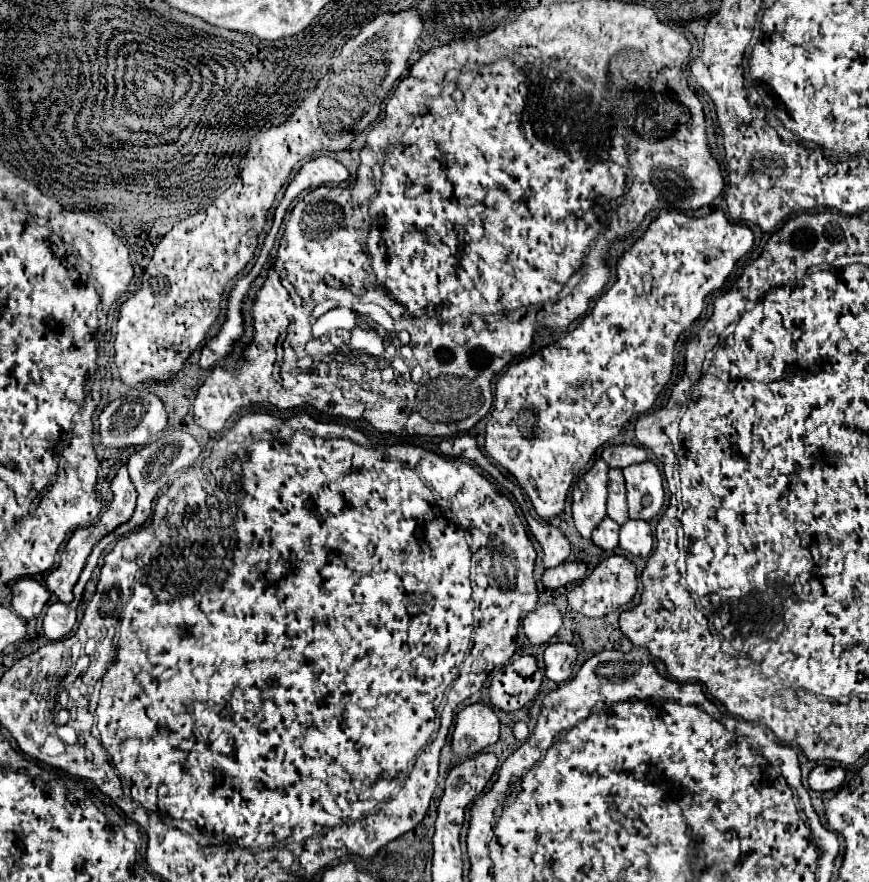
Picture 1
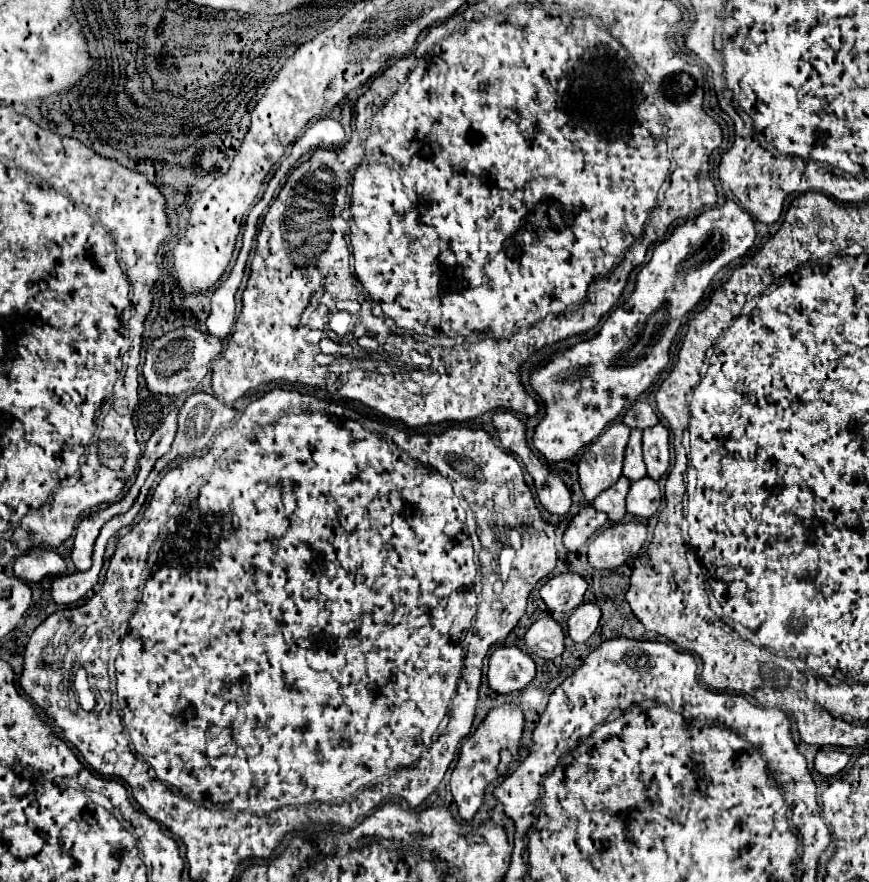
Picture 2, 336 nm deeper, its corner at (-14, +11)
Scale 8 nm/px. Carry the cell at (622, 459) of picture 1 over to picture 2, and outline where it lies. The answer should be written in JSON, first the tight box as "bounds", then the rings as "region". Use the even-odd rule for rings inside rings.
{"bounds":[623,401,659,429],"region":[[[637,401],[633,407],[627,409],[627,413],[623,415],[623,423],[629,425],[631,429],[633,427],[639,427],[639,429],[645,429],[645,427],[653,427],[655,423],[659,423],[653,407],[647,403],[647,401]]]}

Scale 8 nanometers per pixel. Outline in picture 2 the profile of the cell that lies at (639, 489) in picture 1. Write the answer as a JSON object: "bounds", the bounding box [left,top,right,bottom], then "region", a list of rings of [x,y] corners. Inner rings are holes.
{"bounds":[643,423,669,481],"region":[[[657,423],[643,431],[643,455],[647,465],[647,475],[655,481],[669,469],[669,431],[665,425]]]}

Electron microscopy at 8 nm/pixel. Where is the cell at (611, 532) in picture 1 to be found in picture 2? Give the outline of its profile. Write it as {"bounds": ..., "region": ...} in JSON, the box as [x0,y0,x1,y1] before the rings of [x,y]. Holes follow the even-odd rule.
{"bounds":[595,477,631,523],"region":[[[619,477],[619,481],[615,485],[611,485],[611,489],[605,489],[603,493],[599,493],[599,497],[595,497],[595,509],[603,511],[609,515],[609,519],[613,523],[619,523],[625,519],[625,497],[629,493],[629,485],[631,481],[627,481],[627,477]]]}

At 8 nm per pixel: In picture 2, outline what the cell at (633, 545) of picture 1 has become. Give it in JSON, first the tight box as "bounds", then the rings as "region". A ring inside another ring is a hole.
{"bounds":[627,477,661,519],"region":[[[643,477],[635,483],[631,483],[629,495],[627,495],[627,513],[637,519],[651,519],[661,505],[661,491],[651,477]]]}

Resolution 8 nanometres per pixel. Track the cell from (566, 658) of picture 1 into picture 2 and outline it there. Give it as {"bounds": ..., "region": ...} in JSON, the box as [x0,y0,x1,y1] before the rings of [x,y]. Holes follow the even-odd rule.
{"bounds":[567,603,601,643],"region":[[[583,603],[579,605],[569,621],[567,621],[567,627],[569,627],[569,637],[575,641],[575,643],[585,643],[597,629],[599,625],[599,619],[601,619],[601,611],[595,603]]]}

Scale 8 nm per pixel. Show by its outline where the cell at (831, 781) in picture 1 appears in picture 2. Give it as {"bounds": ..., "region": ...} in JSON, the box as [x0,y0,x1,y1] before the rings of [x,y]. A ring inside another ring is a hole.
{"bounds":[815,749,849,777],"region":[[[821,749],[815,755],[815,769],[825,777],[833,777],[833,775],[839,775],[845,769],[847,761],[849,761],[849,755],[845,751]]]}

